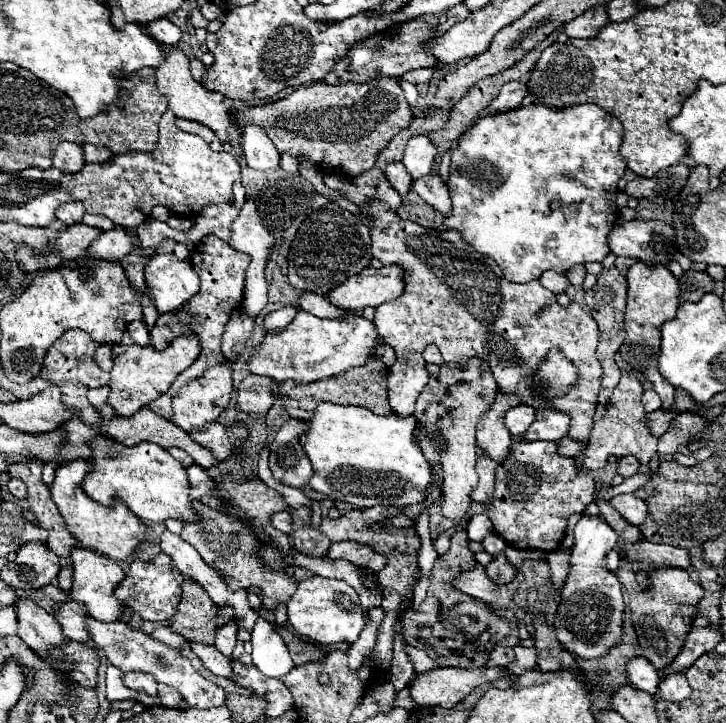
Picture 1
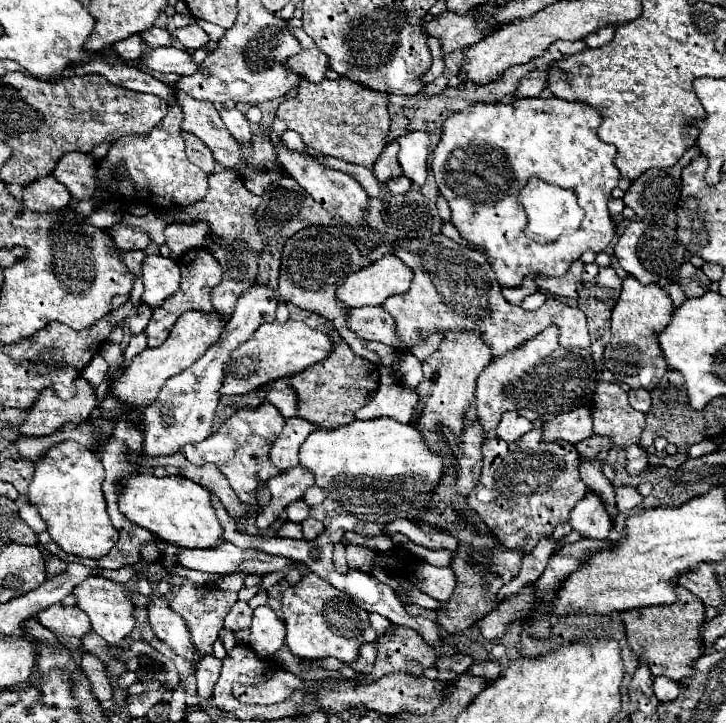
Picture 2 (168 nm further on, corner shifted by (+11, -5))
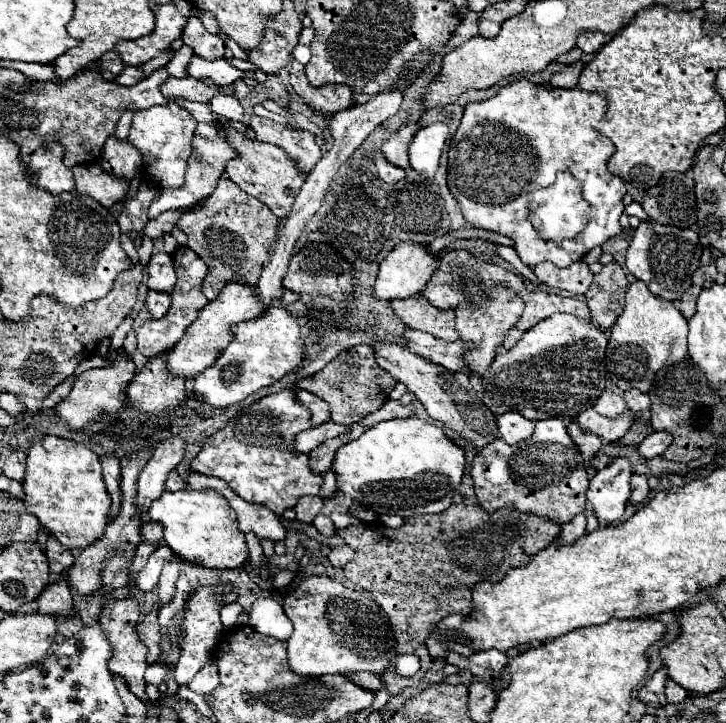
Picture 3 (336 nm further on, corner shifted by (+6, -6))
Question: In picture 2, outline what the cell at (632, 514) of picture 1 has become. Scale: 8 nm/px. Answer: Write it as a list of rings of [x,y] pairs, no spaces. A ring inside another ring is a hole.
[[[617,487],[615,489],[615,499],[617,499],[617,509],[619,511],[631,511],[641,503],[641,495],[637,493],[635,487]]]

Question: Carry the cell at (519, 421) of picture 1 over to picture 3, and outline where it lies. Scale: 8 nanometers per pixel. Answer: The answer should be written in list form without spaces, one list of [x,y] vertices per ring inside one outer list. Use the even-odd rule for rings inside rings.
[[[506,412],[506,414],[498,416],[496,424],[498,424],[500,438],[504,442],[508,442],[508,444],[518,444],[518,442],[526,440],[534,432],[534,422],[524,418],[518,412]]]

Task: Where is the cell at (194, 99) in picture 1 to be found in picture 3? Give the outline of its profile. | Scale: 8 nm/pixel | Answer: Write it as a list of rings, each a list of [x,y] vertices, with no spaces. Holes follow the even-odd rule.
[[[222,122],[220,132],[228,138],[228,142],[238,152],[238,160],[228,162],[228,166],[226,166],[228,178],[234,184],[238,184],[246,194],[264,202],[276,216],[280,216],[280,218],[288,216],[290,208],[294,206],[294,198],[298,196],[298,188],[302,188],[302,184],[306,180],[306,176],[302,176],[302,172],[298,172],[298,164],[294,164],[294,160],[290,160],[290,156],[286,156],[286,152],[282,152],[282,148],[278,148],[274,144],[264,144],[264,142],[252,142],[242,132],[228,126],[226,122]]]

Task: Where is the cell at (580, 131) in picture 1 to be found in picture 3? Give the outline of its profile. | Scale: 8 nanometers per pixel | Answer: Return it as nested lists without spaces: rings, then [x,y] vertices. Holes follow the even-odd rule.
[[[524,78],[500,88],[494,98],[466,104],[462,122],[450,142],[448,152],[448,186],[454,198],[458,200],[466,222],[474,228],[498,232],[512,238],[514,250],[526,266],[534,266],[544,260],[554,262],[556,266],[570,266],[572,262],[582,260],[594,246],[602,246],[610,236],[622,232],[618,218],[624,212],[622,198],[626,194],[626,188],[624,182],[606,168],[606,160],[614,154],[616,148],[606,136],[598,134],[592,128],[592,120],[600,120],[604,112],[604,94],[586,92],[580,88],[540,86]],[[556,170],[568,170],[576,180],[580,180],[582,198],[590,202],[590,220],[584,226],[584,230],[576,238],[562,242],[542,240],[538,236],[538,232],[532,228],[528,220],[530,208],[526,204],[526,196],[534,192],[534,188],[546,188],[554,182]]]

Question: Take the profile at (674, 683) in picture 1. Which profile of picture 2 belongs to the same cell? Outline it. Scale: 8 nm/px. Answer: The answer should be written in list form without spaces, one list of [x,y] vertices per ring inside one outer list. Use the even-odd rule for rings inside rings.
[[[653,677],[653,691],[659,701],[673,701],[679,695],[679,685],[665,677]]]

